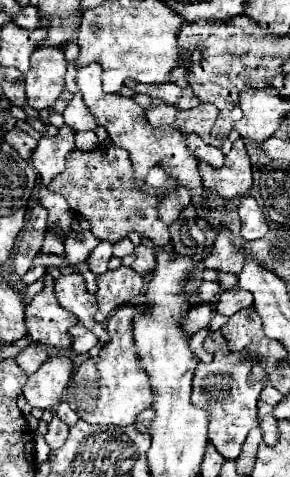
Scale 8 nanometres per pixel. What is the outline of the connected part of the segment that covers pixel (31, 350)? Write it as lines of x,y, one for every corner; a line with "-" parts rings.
30,344
22,350
22,354
16,358
16,362
20,364
20,368
30,376
34,374
46,360
50,358
50,352
46,348
40,348
36,344

